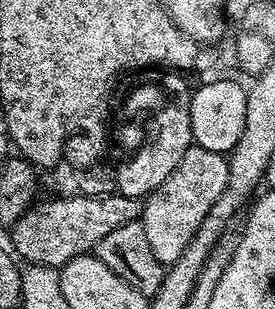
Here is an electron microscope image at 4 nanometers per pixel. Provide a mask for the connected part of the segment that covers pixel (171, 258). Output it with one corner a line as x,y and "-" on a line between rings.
192,144
181,156
181,164
161,180
161,184
143,202
141,221
145,228
145,236
157,260
170,264
177,260
193,240
197,228
201,228
201,220
209,216
209,208
217,204
217,196
225,192
225,184
229,176
227,158
217,152
209,152
209,148
201,148

